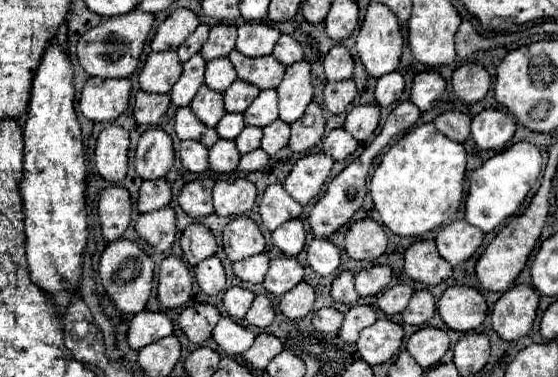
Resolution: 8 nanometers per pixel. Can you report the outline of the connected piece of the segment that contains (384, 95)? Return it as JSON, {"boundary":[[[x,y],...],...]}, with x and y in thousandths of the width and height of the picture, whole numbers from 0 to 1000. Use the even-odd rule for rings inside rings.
{"boundary":[[[699,191],[685,207],[677,207],[674,223],[674,276],[677,281],[699,281],[713,265],[713,223],[717,223],[717,249],[724,239],[724,207],[717,202],[717,191]]]}

